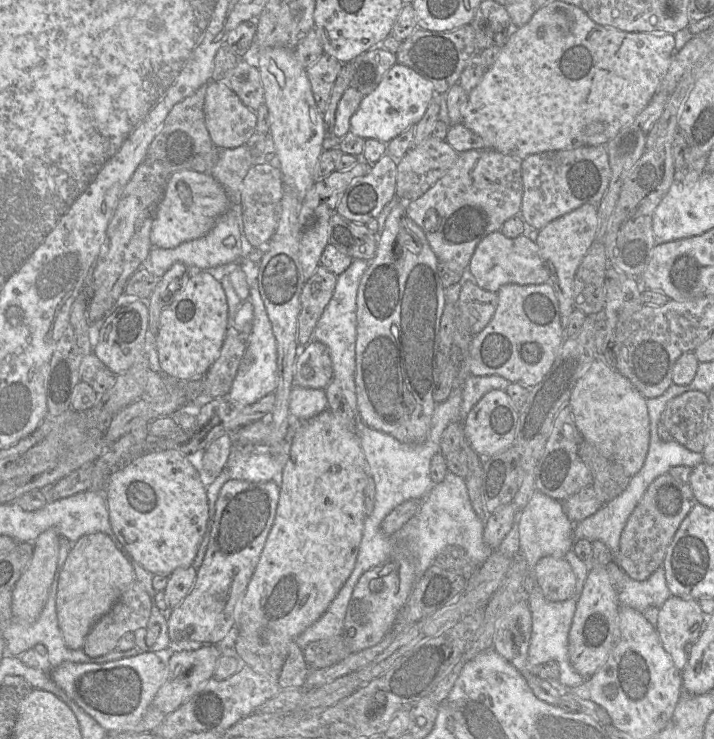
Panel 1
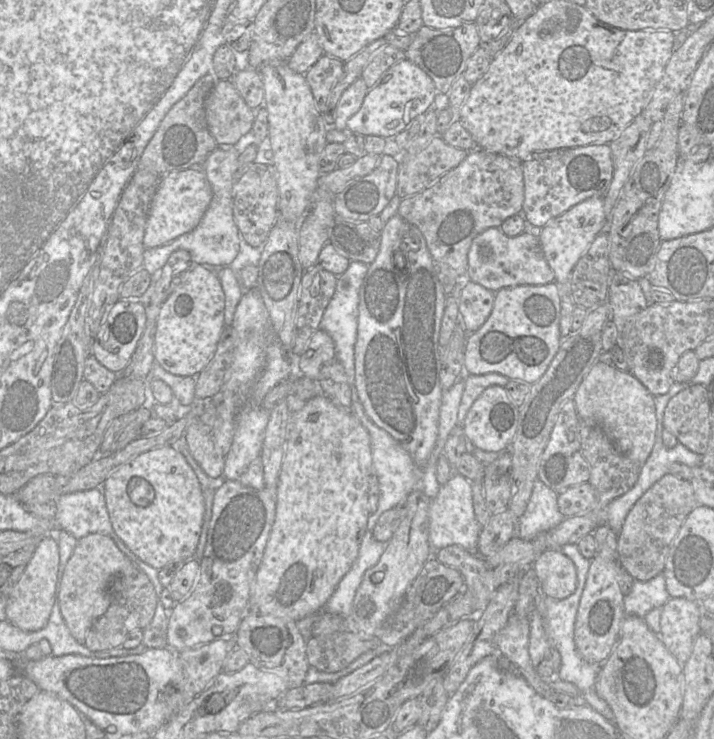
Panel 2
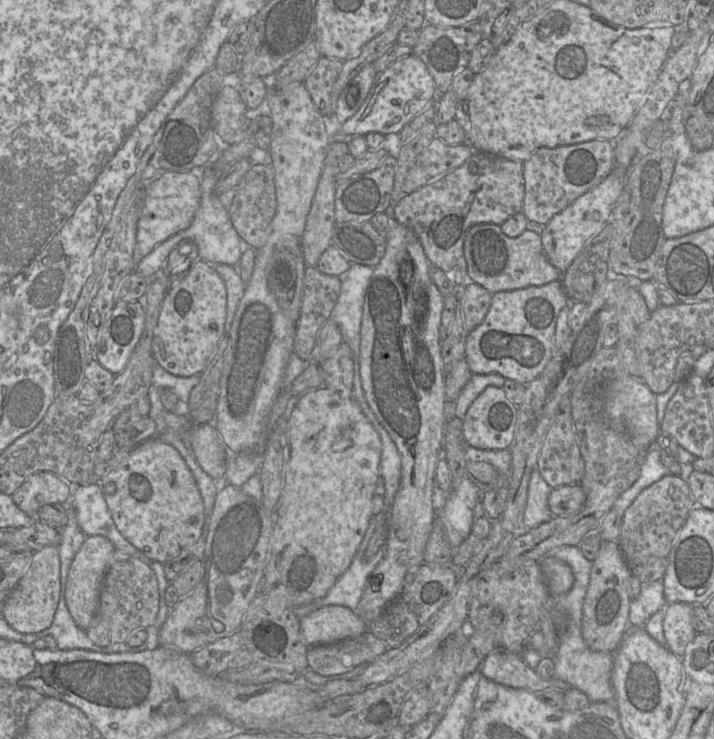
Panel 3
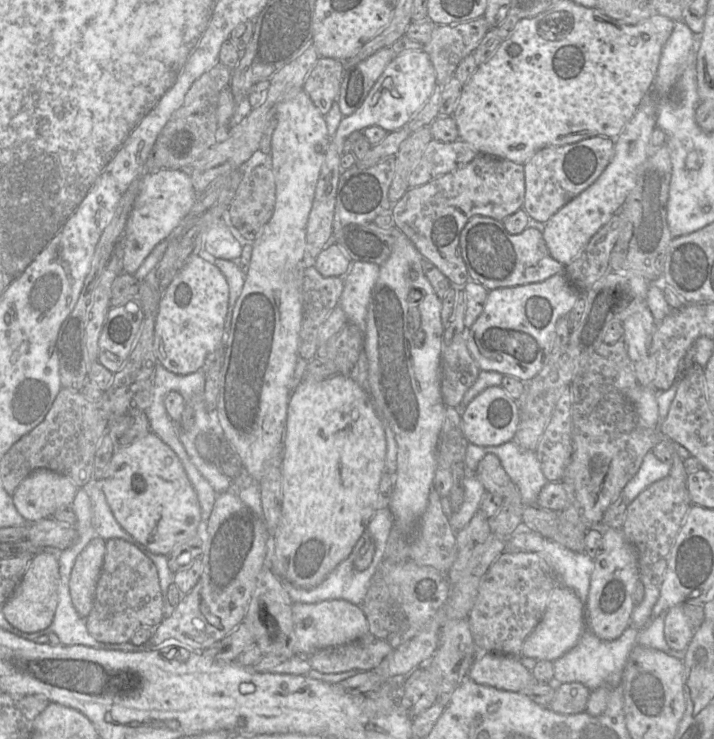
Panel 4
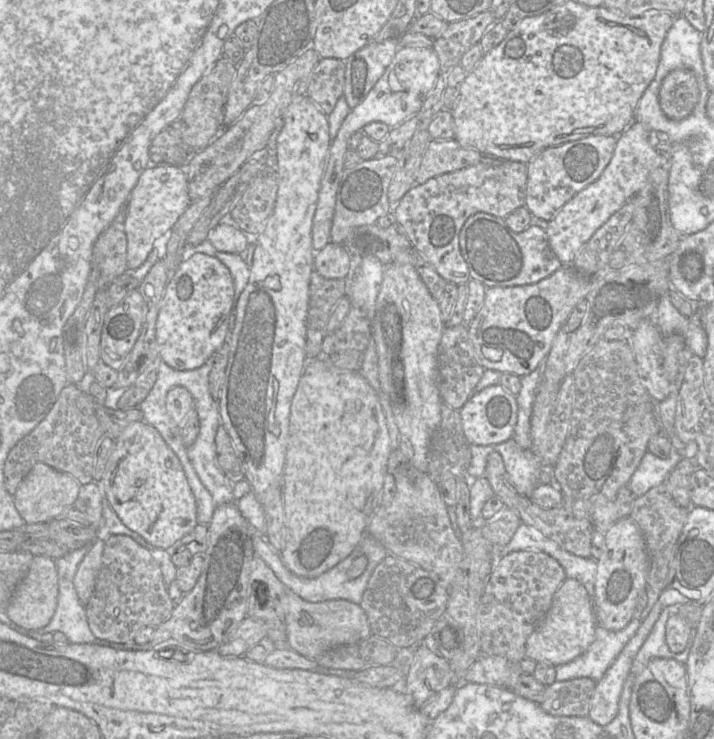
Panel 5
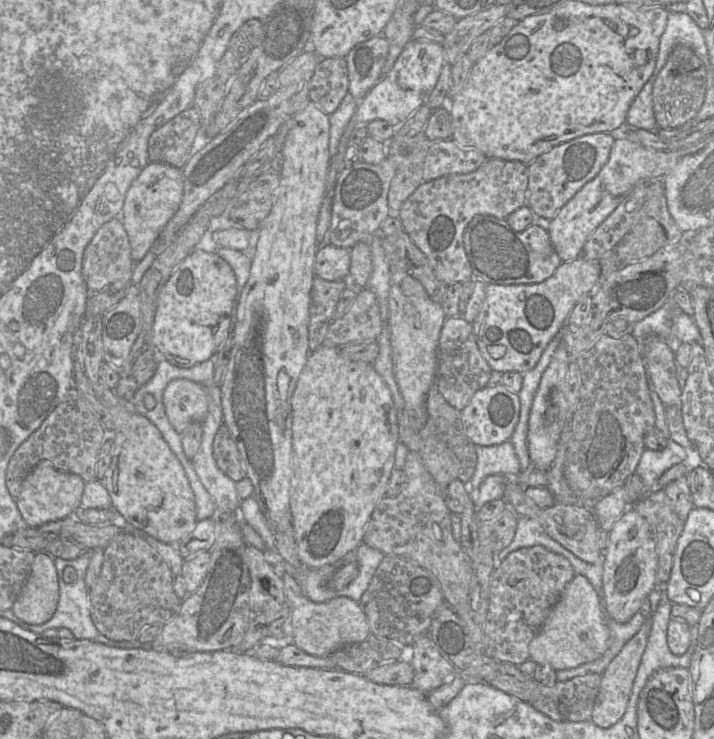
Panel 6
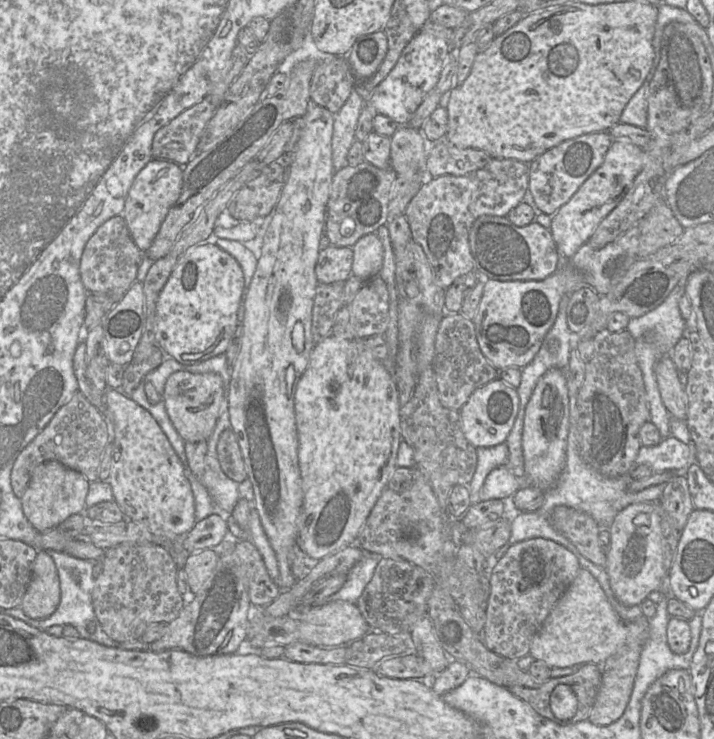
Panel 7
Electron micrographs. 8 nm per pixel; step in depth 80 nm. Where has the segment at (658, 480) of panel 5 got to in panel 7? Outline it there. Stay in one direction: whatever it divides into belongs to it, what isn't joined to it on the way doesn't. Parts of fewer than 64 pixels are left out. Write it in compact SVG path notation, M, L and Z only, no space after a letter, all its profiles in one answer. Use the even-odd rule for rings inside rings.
M671 435L663 438L656 446L642 445L635 461L635 465L650 466L653 473L684 472L693 463L697 464L696 459L692 458L688 444Z

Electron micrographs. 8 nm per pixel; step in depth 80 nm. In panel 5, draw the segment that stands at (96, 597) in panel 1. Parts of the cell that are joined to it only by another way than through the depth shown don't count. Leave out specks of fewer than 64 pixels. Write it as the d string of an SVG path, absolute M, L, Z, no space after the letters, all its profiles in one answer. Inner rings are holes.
M104 539L94 540L75 574L74 586L79 600L84 606L87 605L95 590L96 580L103 565L105 544Z

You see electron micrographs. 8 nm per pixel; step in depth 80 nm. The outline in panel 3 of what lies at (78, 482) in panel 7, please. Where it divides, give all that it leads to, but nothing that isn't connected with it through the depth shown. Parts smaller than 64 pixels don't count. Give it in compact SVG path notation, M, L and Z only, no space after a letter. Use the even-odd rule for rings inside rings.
M42 471L32 474L12 496L17 506L31 517L36 517L39 509L45 505L63 504L71 496L73 486L52 472Z

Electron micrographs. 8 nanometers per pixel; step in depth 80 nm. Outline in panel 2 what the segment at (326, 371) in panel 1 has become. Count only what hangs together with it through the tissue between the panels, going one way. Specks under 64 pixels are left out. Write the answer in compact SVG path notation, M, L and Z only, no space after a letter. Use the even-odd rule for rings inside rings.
M319 329L311 337L306 351L299 357L298 373L318 381L322 369L334 360L334 341L327 332Z

